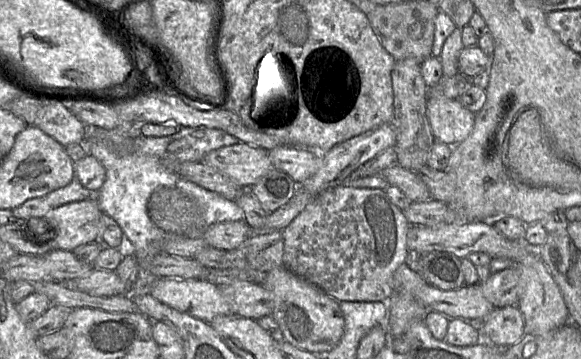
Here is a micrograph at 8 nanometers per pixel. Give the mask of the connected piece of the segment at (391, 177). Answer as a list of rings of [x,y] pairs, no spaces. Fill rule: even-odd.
[[[397,163],[380,171],[382,176],[391,186],[395,186],[411,202],[425,202],[431,199],[431,194],[422,179],[416,172],[407,170]]]

